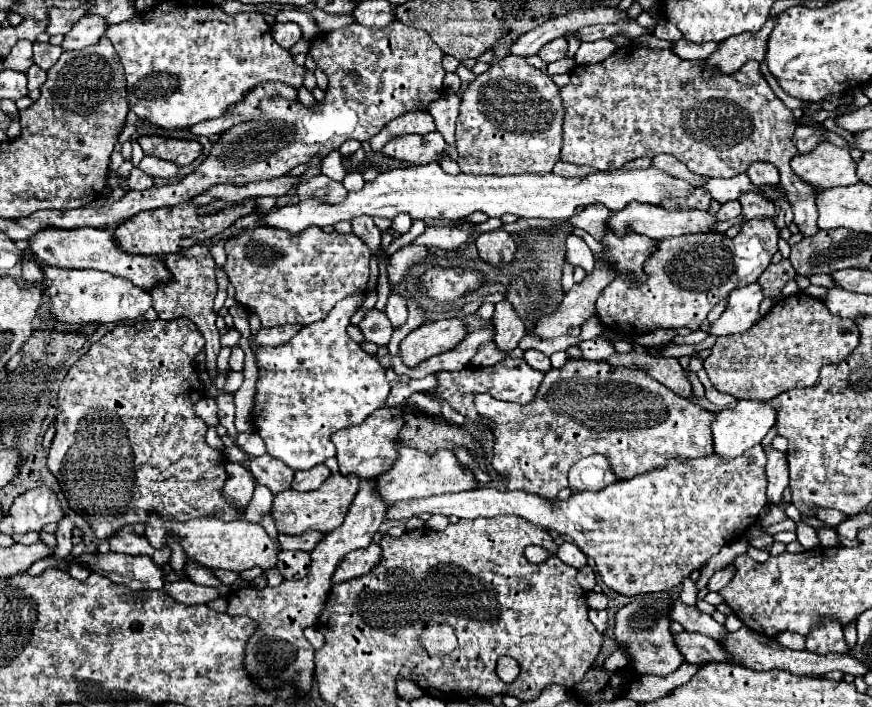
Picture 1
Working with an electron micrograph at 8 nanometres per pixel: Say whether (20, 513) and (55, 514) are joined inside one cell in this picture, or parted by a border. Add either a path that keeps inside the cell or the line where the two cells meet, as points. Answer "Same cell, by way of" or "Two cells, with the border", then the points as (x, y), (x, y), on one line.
Same cell, by way of (37, 522)

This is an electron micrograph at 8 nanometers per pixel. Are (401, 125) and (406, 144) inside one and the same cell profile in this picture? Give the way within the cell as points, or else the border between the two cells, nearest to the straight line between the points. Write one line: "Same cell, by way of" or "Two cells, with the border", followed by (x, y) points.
Two cells, with the border (382, 151), (383, 147), (393, 137), (401, 136), (404, 134), (421, 135)

